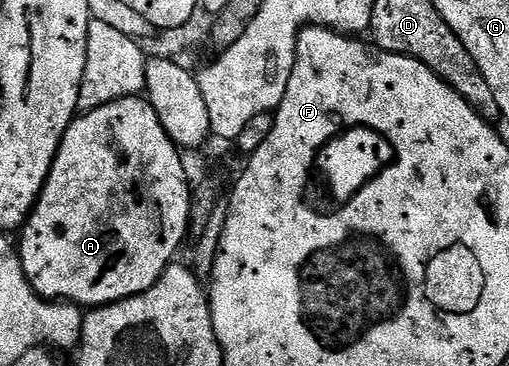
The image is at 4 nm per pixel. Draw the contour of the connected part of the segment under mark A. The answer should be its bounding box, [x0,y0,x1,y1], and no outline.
[20,97,191,308]

